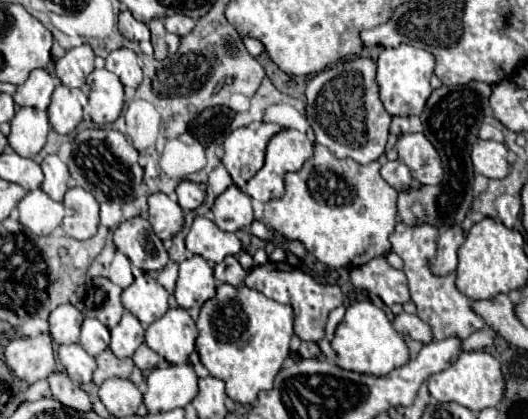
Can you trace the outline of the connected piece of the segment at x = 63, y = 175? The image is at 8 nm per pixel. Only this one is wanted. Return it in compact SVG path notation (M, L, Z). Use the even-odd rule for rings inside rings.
M51 154L51 156L45 156L45 160L41 162L41 170L43 170L43 176L45 176L45 180L41 184L43 192L49 198L61 202L67 188L69 188L69 180L71 180L67 164L57 154Z

